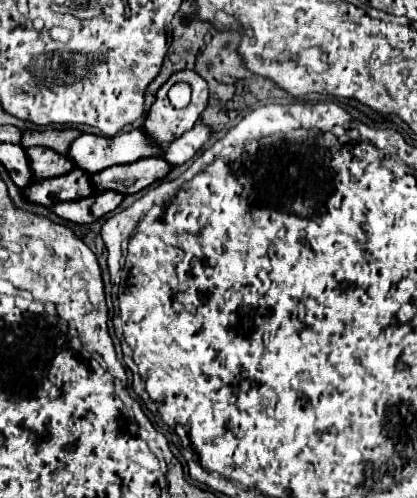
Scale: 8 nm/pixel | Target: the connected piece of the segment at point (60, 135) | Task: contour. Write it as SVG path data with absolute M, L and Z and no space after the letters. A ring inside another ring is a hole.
M64 128L64 130L26 130L22 136L20 146L30 148L30 146L48 146L60 154L66 154L72 140L76 140L76 136L80 136L82 132L76 128Z

